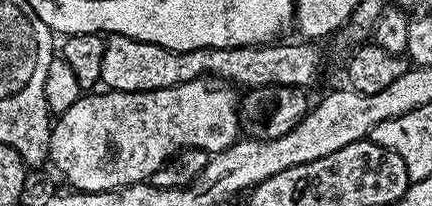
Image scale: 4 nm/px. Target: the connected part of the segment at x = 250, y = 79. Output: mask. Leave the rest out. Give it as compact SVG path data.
M113 35L105 43L100 84L106 90L119 93L146 93L209 78L220 79L233 87L242 85L245 91L268 85L300 89L315 84L321 73L321 53L316 49L318 46L313 43L277 44L281 43L211 47L176 53L173 49L164 49L139 39Z

